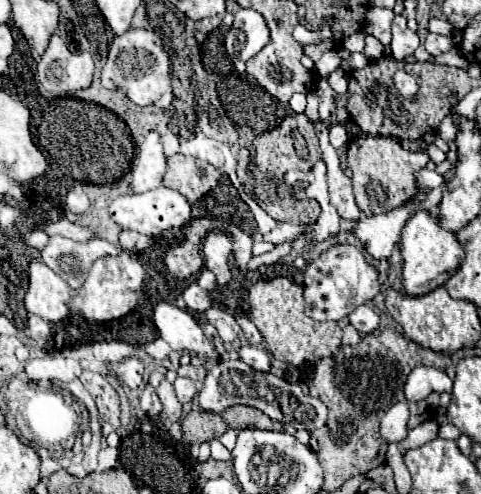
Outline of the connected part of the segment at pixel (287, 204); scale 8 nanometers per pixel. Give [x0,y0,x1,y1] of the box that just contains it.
[237,115,321,223]

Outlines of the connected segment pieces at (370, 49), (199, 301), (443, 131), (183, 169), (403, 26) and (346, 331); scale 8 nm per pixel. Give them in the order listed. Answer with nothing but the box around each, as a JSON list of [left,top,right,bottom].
[[363,35,383,59],[183,283,211,313],[437,115,457,141],[163,155,221,205],[393,15,419,59],[343,323,361,347]]

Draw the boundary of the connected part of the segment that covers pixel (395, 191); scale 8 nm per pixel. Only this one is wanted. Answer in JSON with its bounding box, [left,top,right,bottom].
[347,135,427,215]

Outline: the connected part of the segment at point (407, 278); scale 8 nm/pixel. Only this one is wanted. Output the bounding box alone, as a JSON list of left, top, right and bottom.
[401,209,465,295]

